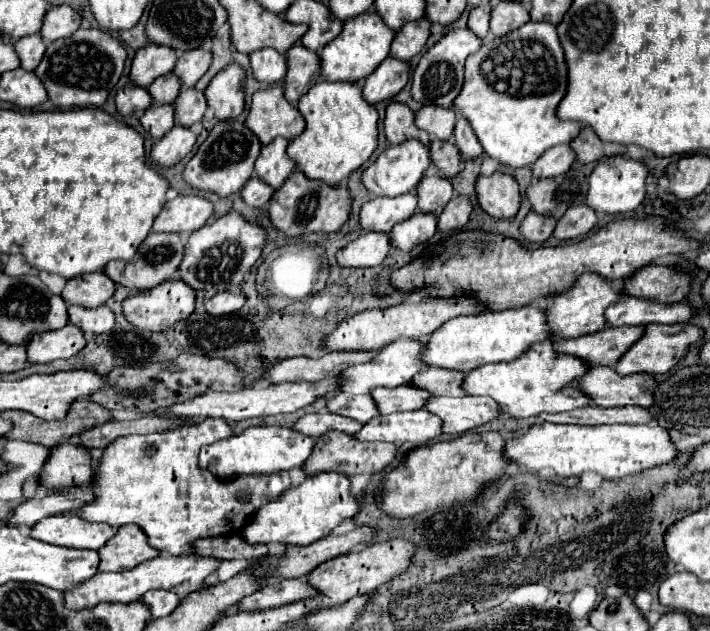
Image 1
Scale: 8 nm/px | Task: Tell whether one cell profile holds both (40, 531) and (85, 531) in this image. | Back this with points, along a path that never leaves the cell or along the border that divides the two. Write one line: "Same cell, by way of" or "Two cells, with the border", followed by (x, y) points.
Same cell, by way of (63, 540)

